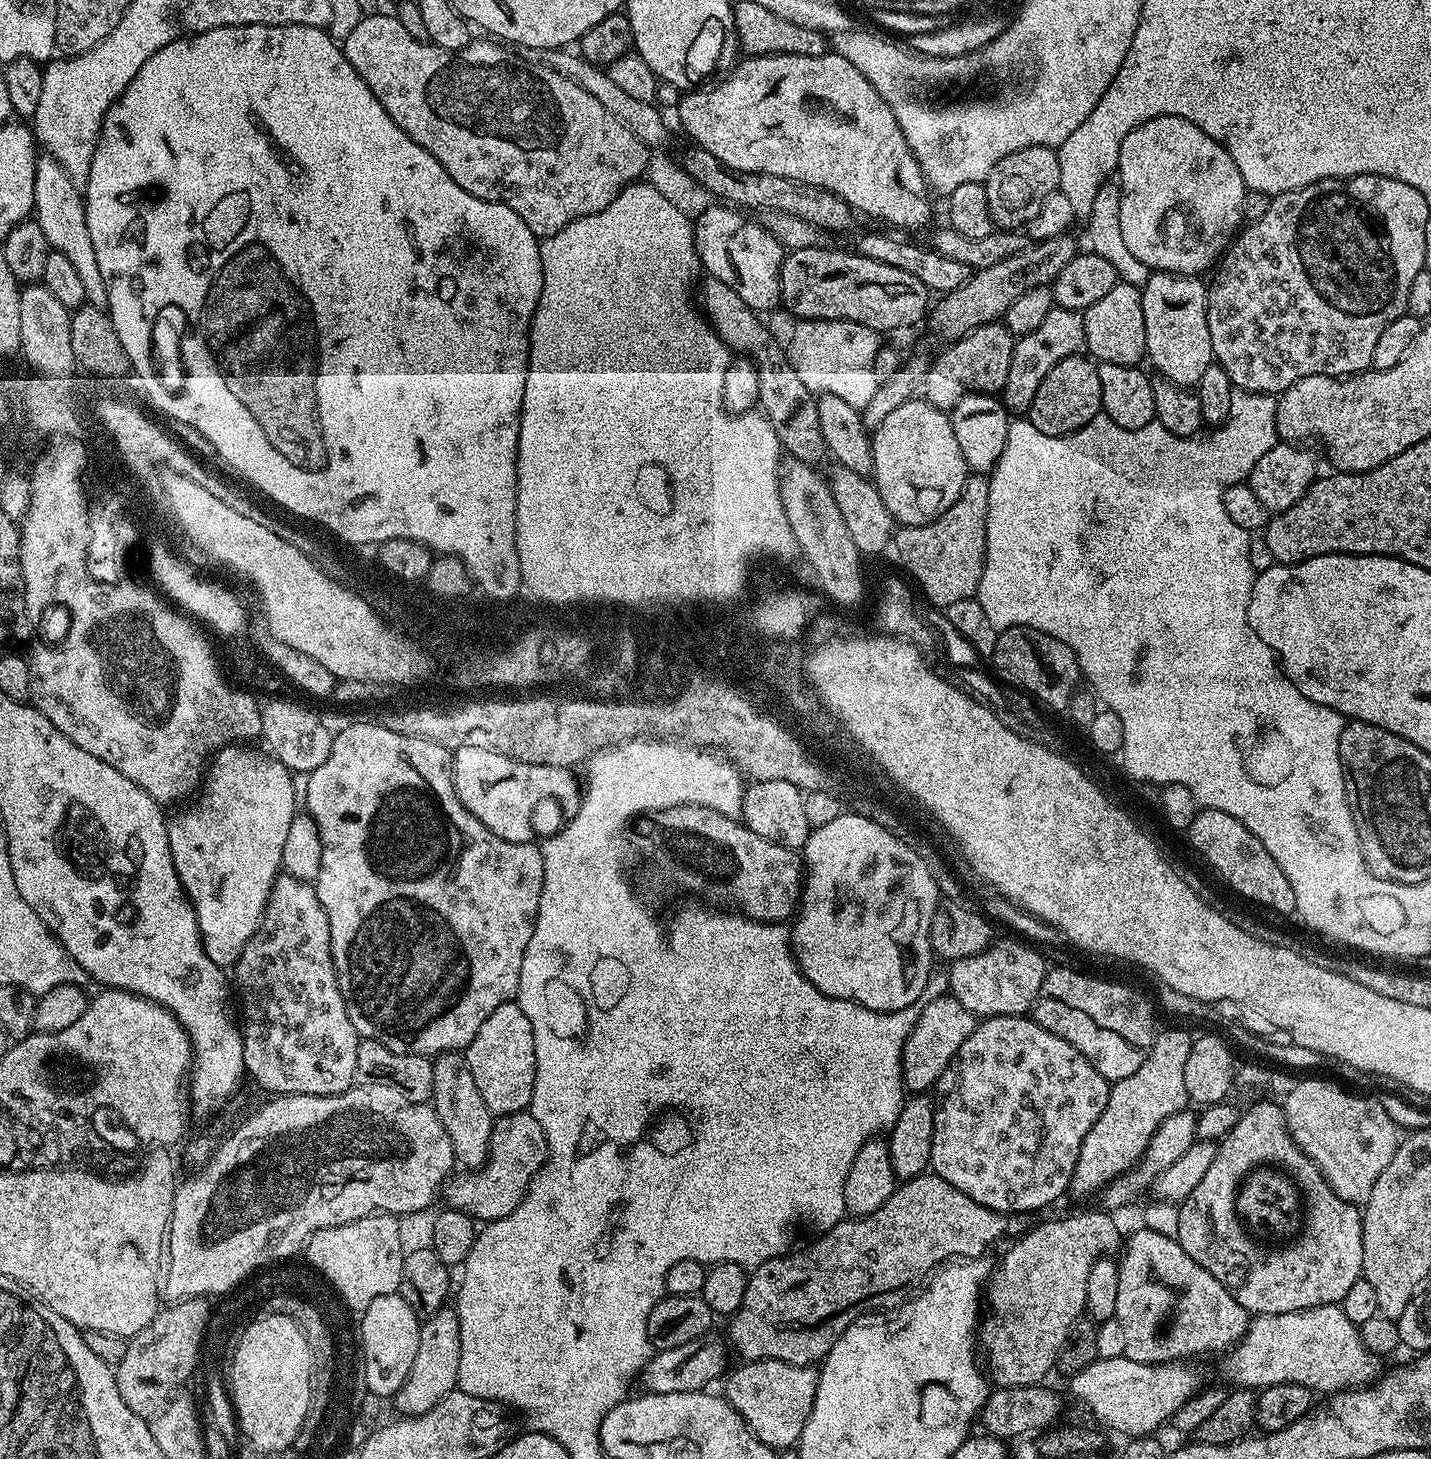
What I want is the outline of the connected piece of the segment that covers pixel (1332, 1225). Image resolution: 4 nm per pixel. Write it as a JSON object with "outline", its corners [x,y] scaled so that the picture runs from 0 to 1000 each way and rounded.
{"outline":[[[886,770],[886,781],[881,781],[881,784],[872,784],[869,776],[862,772],[860,775],[861,781],[852,782],[846,802],[834,813],[834,818],[824,826],[821,849],[825,851],[826,857],[845,871],[872,900],[878,902],[936,894],[953,871],[951,829],[932,818],[921,799],[904,783],[903,778],[897,779],[899,771],[892,770],[892,776],[889,776],[889,770]]]}

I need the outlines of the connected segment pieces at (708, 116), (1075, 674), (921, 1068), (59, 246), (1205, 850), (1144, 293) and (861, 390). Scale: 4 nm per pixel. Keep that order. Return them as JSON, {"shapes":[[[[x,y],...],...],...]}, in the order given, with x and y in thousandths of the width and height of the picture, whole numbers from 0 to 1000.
{"shapes":[[[[579,35],[572,40],[566,40],[563,37],[541,37],[540,38],[523,38],[514,47],[512,52],[507,53],[504,58],[500,58],[498,60],[489,59],[481,62],[481,66],[475,71],[475,85],[478,87],[478,90],[481,93],[483,98],[491,103],[496,103],[499,108],[502,108],[504,114],[519,117],[519,118],[529,118],[530,119],[544,119],[544,122],[552,122],[557,123],[558,126],[565,126],[574,130],[580,130],[586,133],[599,146],[607,148],[609,151],[616,151],[622,154],[623,157],[632,156],[636,159],[642,156],[646,156],[648,154],[648,150],[651,148],[651,137],[650,127],[644,119],[630,89],[628,86],[628,81],[625,78],[623,73],[618,70],[616,64],[605,53],[605,51],[602,51],[595,42],[591,42],[585,36]]],[[[722,430],[701,431],[695,443],[692,455],[705,466],[705,469],[718,475],[727,483],[730,482],[732,485],[746,486],[756,469],[755,454],[751,446],[748,446],[745,440],[739,440],[739,437]]],[[[664,681],[656,683],[655,685],[648,686],[643,691],[643,697],[632,715],[629,730],[632,746],[637,750],[646,750],[654,744],[661,731],[664,731],[667,722],[672,720],[672,714],[675,714],[675,711],[681,709],[683,701],[683,697],[675,695],[672,687],[669,687]]],[[[28,106],[24,117],[24,151],[29,155],[34,171],[45,175],[51,180],[57,197],[60,199],[60,206],[71,212],[75,210],[74,193],[71,193],[71,185],[66,175],[66,166],[63,166],[63,158],[60,155],[60,144],[57,130],[52,127],[49,119],[43,117],[41,110],[35,106]]],[[[839,554],[836,557],[834,563],[829,568],[830,576],[841,586],[841,589],[864,611],[878,620],[884,620],[897,628],[903,628],[906,624],[904,618],[904,609],[901,608],[901,604],[899,599],[896,599],[896,594],[890,591],[890,588],[884,586],[883,589],[878,589],[878,586],[881,586],[881,578],[865,563],[865,561],[860,561],[850,554]]],[[[806,186],[805,189],[797,197],[798,218],[801,218],[801,247],[809,252],[813,260],[832,267],[840,259],[841,255],[848,249],[844,220],[844,199],[841,191],[835,189],[824,189],[820,186]]],[[[559,219],[556,225],[555,249],[558,259],[568,270],[585,271],[599,281],[611,273],[611,245],[616,237],[616,228],[593,219]]]]}

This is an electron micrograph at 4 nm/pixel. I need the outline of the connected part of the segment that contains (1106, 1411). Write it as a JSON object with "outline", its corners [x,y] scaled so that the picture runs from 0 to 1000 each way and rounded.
{"outline":[[[786,929],[772,932],[767,931],[764,935],[759,936],[759,939],[748,944],[749,957],[767,973],[765,975],[769,979],[774,980],[775,982],[783,981],[785,986],[804,984],[811,980],[808,979],[812,978],[813,975],[816,977],[821,968],[826,966],[833,957],[839,953],[839,943],[830,935],[832,934],[799,935],[798,934],[792,934]]]}

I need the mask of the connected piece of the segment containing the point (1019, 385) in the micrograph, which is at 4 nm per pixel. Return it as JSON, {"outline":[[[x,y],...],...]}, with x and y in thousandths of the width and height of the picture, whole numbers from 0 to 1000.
{"outline":[[[736,210],[734,215],[725,223],[725,226],[720,226],[720,229],[712,231],[708,235],[706,245],[706,257],[703,259],[703,265],[700,269],[700,276],[705,283],[718,283],[720,276],[723,276],[723,270],[725,270],[725,265],[728,265],[728,259],[742,248],[742,245],[751,244],[758,238],[758,218],[755,215],[744,211]]]}

